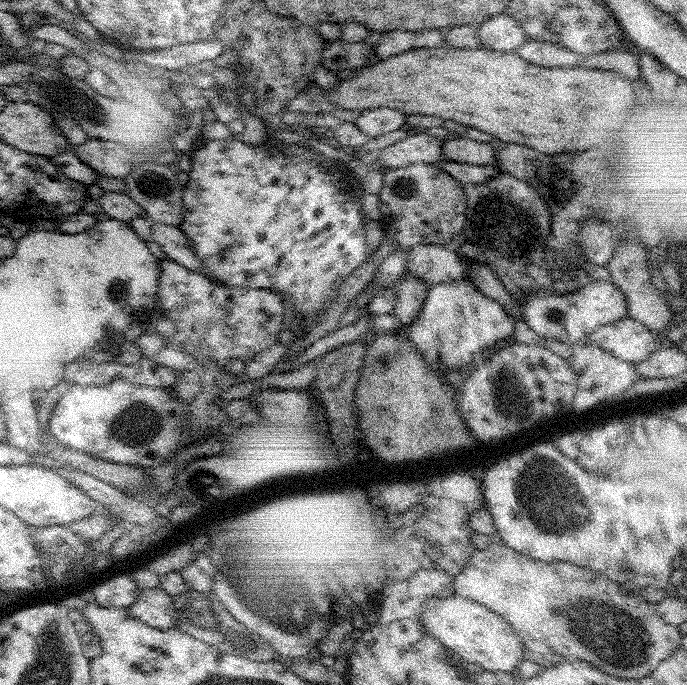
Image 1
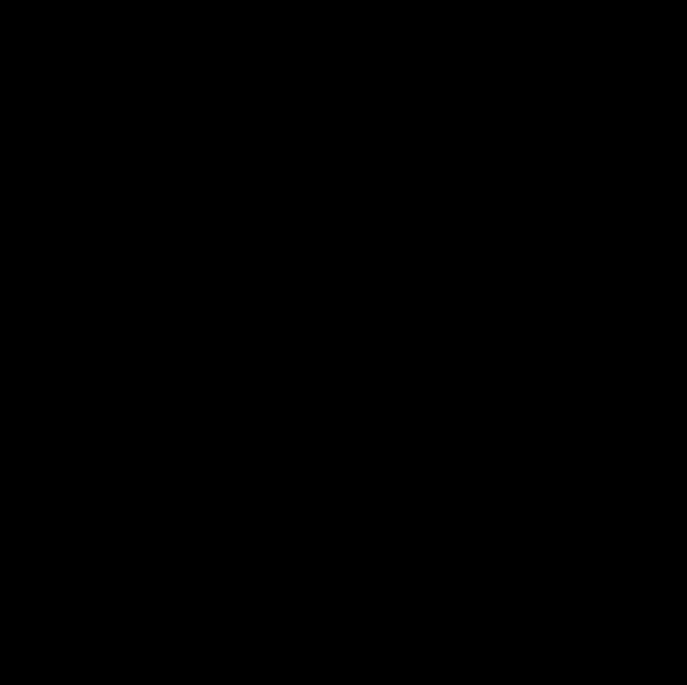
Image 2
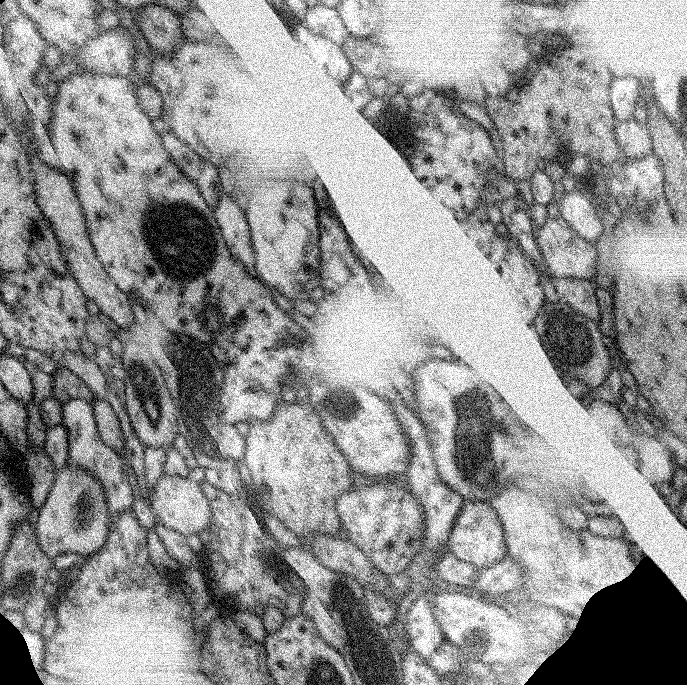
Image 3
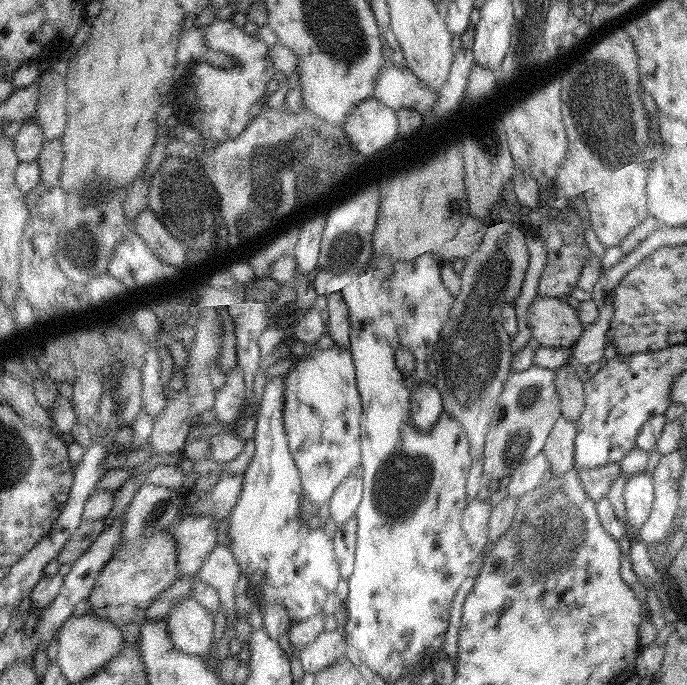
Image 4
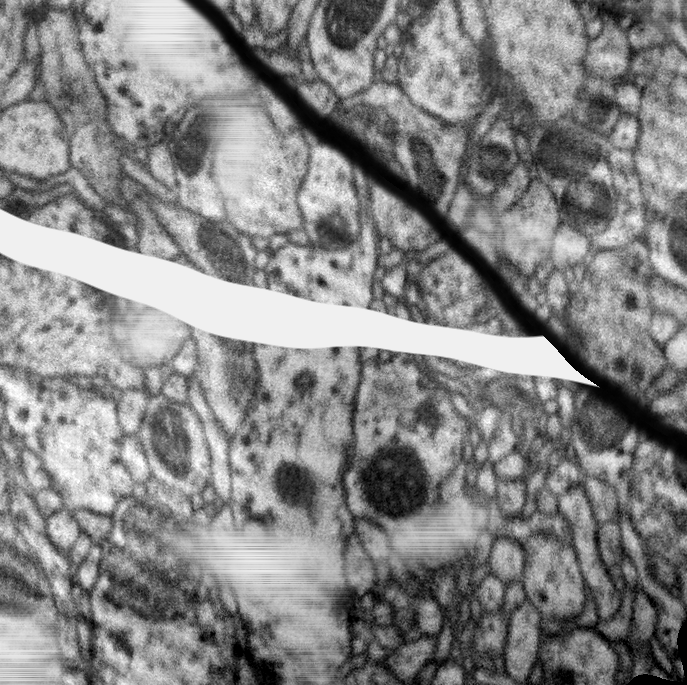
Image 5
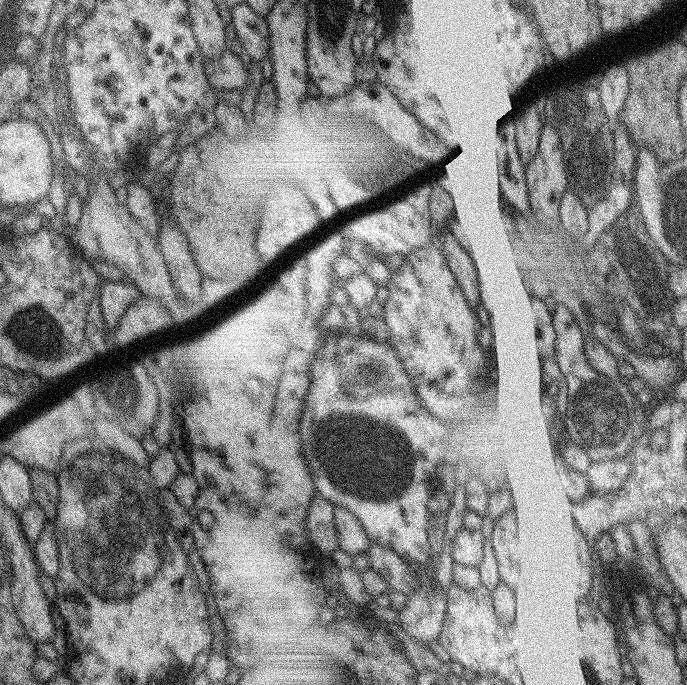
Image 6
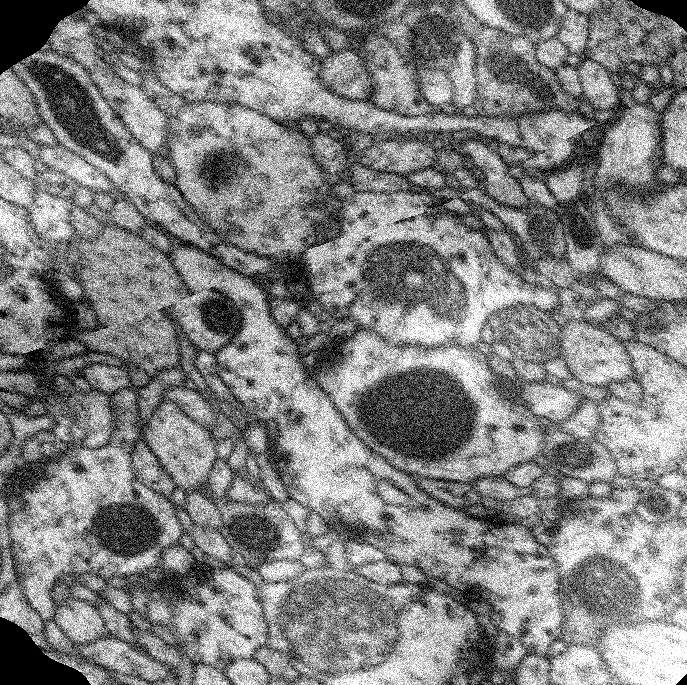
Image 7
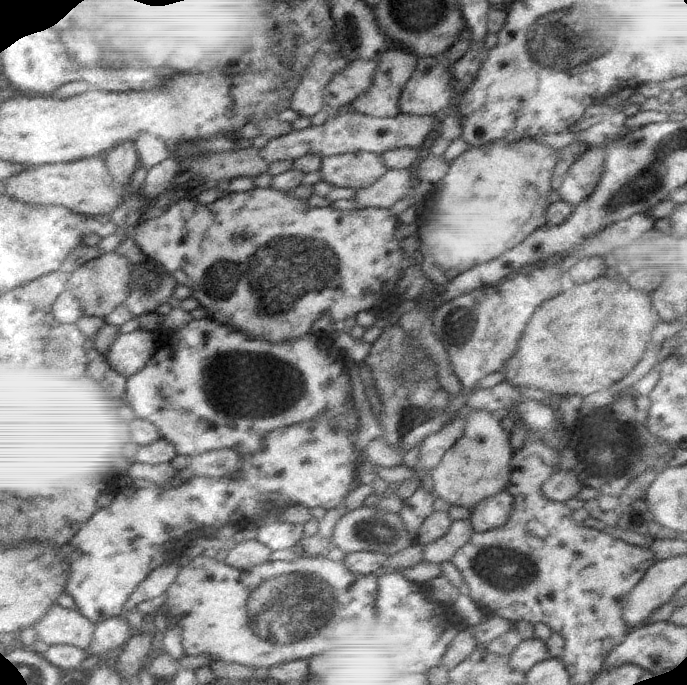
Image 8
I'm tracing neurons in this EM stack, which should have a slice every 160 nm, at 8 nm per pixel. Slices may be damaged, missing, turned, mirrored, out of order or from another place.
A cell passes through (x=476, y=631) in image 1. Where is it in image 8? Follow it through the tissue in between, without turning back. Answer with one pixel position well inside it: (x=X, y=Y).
(x=685, y=499)

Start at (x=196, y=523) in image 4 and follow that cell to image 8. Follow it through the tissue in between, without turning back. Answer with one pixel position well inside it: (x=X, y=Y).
(x=129, y=352)

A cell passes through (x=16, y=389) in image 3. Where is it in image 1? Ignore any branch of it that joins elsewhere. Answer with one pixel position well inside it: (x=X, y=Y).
(x=113, y=589)

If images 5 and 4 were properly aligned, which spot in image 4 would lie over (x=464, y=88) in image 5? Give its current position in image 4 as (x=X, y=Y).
(x=202, y=106)

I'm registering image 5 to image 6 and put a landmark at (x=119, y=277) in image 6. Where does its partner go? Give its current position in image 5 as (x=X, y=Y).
(x=154, y=232)

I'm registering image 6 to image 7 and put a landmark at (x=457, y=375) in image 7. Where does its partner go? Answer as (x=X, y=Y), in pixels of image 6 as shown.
(x=409, y=446)

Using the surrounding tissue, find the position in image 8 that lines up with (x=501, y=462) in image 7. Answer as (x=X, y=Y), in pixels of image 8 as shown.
(x=151, y=415)

